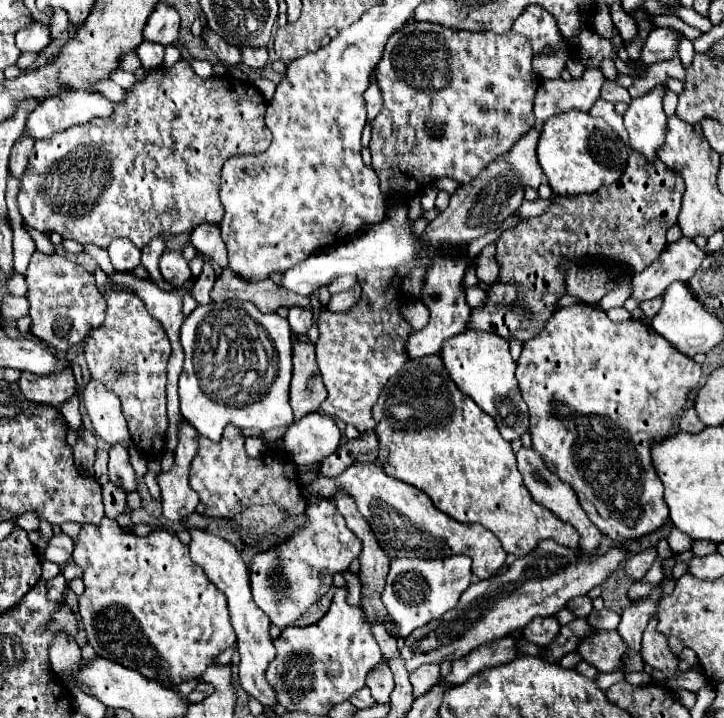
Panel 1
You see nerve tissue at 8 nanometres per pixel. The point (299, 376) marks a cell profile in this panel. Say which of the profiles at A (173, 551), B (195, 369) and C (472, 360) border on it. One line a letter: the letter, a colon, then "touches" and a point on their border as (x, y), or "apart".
A: apart
B: touches (290, 381)
C: apart

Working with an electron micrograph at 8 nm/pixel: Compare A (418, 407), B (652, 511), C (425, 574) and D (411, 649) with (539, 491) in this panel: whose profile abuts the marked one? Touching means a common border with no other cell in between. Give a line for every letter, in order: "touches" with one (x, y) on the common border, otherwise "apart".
A: touches (546, 507)
B: touches (571, 487)
C: apart
D: touches (588, 555)

